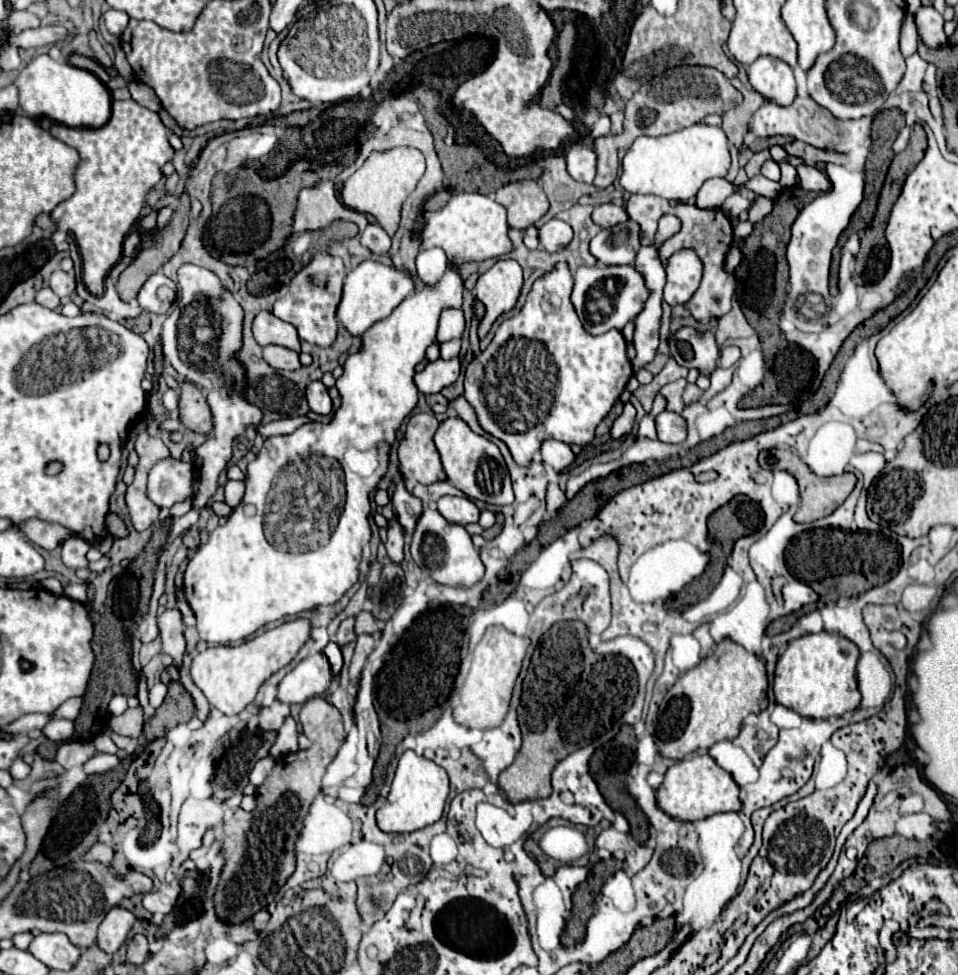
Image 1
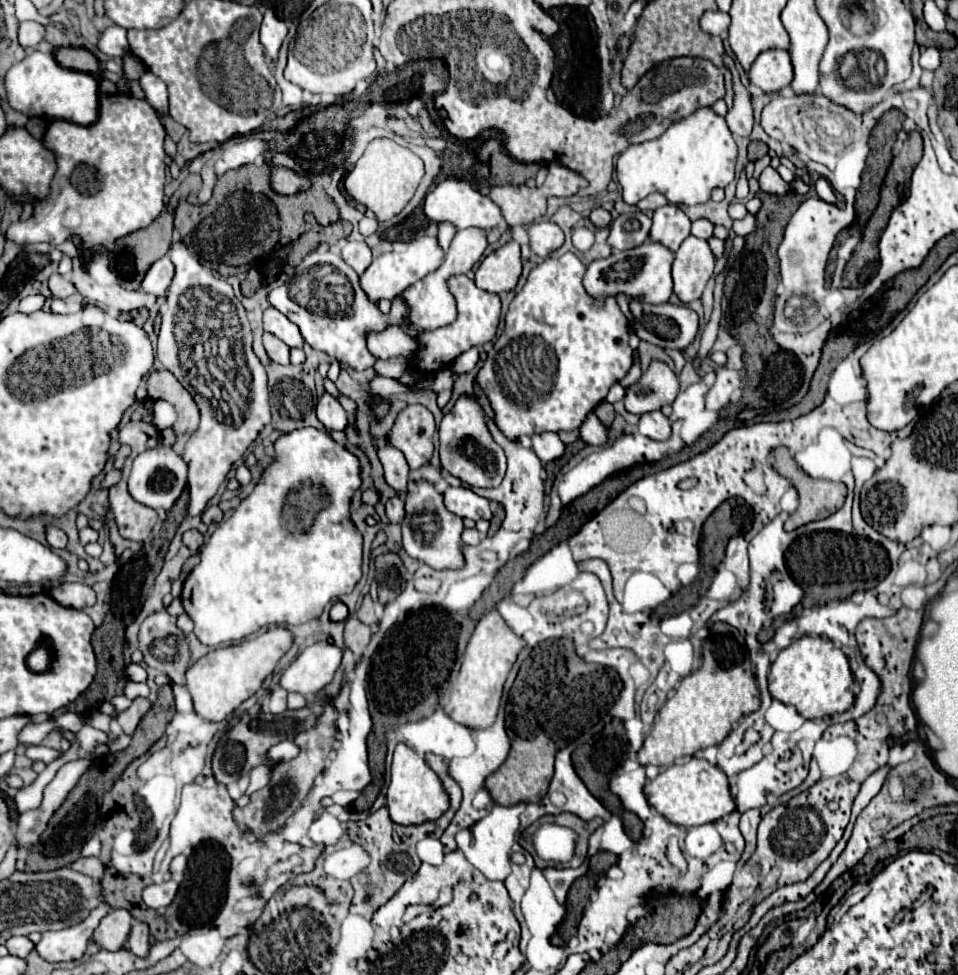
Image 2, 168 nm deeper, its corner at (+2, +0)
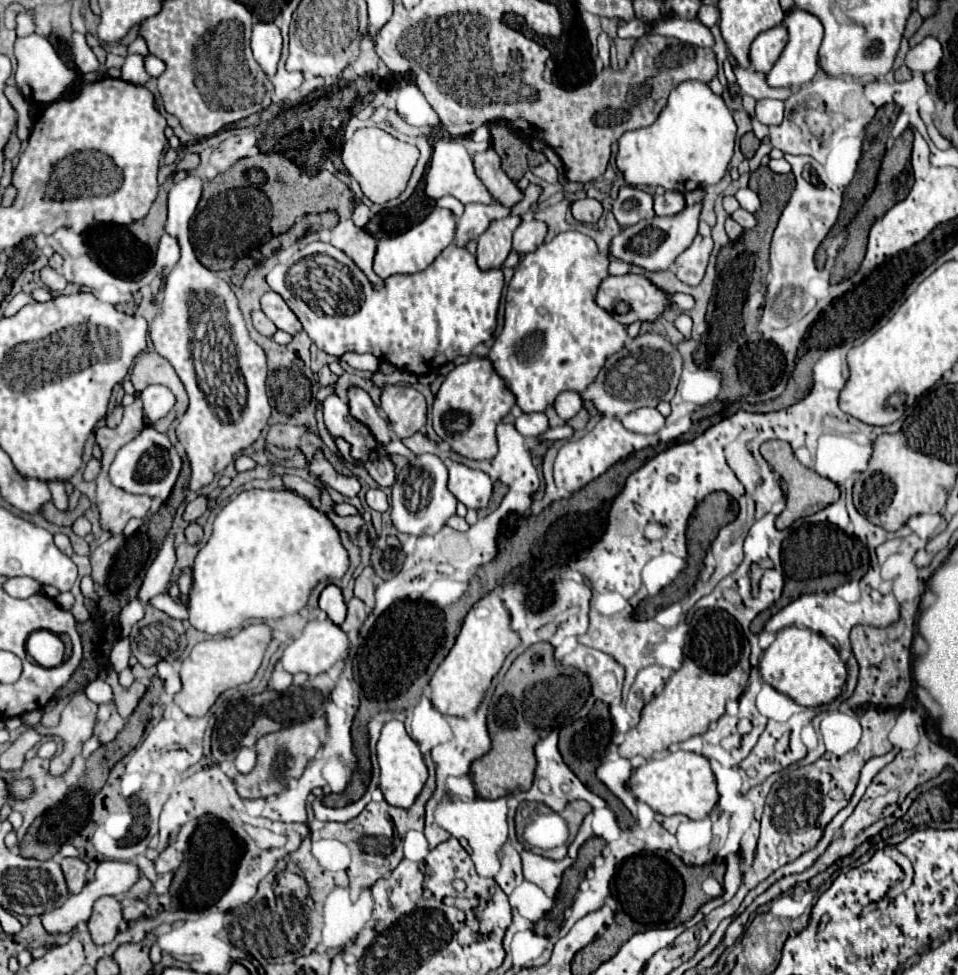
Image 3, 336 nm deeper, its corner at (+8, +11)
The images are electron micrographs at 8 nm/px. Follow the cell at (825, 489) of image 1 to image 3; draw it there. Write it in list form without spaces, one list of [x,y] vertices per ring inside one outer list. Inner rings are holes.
[[[769,440],[761,446],[761,456],[767,460],[771,470],[777,472],[781,476],[781,480],[787,484],[787,506],[777,516],[777,522],[775,522],[775,526],[779,530],[789,528],[795,520],[799,520],[803,516],[811,516],[811,514],[827,508],[835,500],[839,500],[839,488],[831,480],[827,480],[827,478],[819,476],[817,472],[813,472],[813,470],[805,468],[803,464],[799,464],[799,460],[795,460],[791,444],[787,444],[783,440]]]

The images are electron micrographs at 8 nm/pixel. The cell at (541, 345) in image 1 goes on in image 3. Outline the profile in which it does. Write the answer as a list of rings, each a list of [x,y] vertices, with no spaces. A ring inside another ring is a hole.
[[[567,230],[557,234],[551,242],[541,244],[535,252],[525,254],[515,268],[513,280],[507,288],[505,326],[495,340],[489,358],[497,374],[505,378],[507,388],[517,396],[521,412],[543,412],[555,402],[559,392],[587,388],[603,368],[605,358],[623,348],[627,340],[625,326],[595,304],[599,282],[609,276],[607,266],[609,258],[599,252],[593,238],[577,230]]]

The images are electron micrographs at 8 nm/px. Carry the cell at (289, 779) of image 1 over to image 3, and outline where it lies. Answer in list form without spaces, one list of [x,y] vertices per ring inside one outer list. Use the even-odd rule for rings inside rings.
[[[295,724],[295,726],[283,728],[279,732],[261,736],[255,744],[255,752],[257,752],[255,768],[251,772],[239,774],[235,778],[237,792],[243,798],[259,798],[259,796],[267,798],[271,794],[281,792],[283,788],[287,788],[289,780],[299,778],[303,774],[307,762],[317,754],[319,748],[321,748],[321,738],[311,724]]]

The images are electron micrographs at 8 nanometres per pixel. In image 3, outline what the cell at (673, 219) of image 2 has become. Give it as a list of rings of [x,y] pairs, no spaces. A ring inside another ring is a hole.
[[[665,192],[655,196],[655,214],[657,216],[673,216],[685,208],[685,194],[681,192]]]

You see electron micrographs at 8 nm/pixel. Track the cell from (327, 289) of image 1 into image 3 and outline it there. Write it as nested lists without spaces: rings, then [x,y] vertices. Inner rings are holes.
[[[323,242],[309,244],[305,250],[299,250],[289,262],[277,264],[267,274],[267,284],[275,292],[279,292],[287,306],[297,314],[303,324],[303,330],[309,334],[313,344],[337,358],[345,352],[373,354],[381,360],[391,362],[399,370],[407,370],[421,376],[437,370],[441,364],[451,362],[459,354],[471,356],[475,346],[487,342],[493,330],[497,328],[497,310],[503,292],[503,270],[481,270],[477,266],[475,254],[471,254],[467,248],[451,244],[427,270],[411,276],[395,274],[385,278],[383,282],[383,288],[375,290],[367,276],[345,252]],[[319,292],[331,294],[333,304],[329,306],[333,308],[333,314],[321,308]]]

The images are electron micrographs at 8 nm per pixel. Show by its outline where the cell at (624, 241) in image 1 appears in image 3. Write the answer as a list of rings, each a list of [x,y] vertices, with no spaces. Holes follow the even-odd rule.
[[[621,186],[613,202],[613,214],[621,226],[637,224],[639,220],[653,218],[653,196],[637,186]]]

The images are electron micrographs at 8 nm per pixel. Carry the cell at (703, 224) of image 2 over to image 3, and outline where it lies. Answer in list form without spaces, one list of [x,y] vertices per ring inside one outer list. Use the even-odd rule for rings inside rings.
[[[697,202],[693,206],[683,208],[675,216],[655,216],[651,220],[641,220],[639,224],[623,228],[611,242],[613,256],[643,266],[645,270],[667,270],[679,252],[685,252],[691,246],[691,240],[697,236],[699,228],[699,214],[703,204]]]

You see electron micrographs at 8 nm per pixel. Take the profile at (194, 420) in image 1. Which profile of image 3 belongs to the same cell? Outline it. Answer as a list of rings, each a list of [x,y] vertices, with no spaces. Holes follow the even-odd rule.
[[[147,352],[141,358],[137,358],[131,370],[131,382],[137,392],[145,390],[149,384],[167,386],[177,398],[177,406],[173,408],[173,414],[175,416],[183,414],[185,404],[187,404],[187,392],[179,376],[175,376],[175,370],[171,368],[171,364],[167,364],[167,360],[163,360],[163,356],[159,356],[157,352]]]

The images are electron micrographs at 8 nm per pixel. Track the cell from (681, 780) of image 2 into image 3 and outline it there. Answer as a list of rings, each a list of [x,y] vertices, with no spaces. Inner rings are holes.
[[[672,744],[667,750],[653,754],[651,760],[633,770],[627,786],[639,802],[645,802],[663,816],[685,814],[691,820],[703,820],[719,800],[709,760],[701,754],[679,750],[679,744]]]

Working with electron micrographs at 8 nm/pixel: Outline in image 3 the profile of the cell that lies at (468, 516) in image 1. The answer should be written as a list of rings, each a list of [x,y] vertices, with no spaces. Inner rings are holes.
[[[453,462],[449,466],[449,490],[467,508],[477,510],[487,506],[493,482],[483,470],[473,470],[461,462]]]

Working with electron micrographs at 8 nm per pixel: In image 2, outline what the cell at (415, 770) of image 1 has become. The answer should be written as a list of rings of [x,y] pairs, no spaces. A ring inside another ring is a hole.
[[[399,743],[391,763],[391,783],[387,789],[387,809],[393,823],[419,825],[439,819],[449,809],[449,795],[437,773],[411,747]]]

